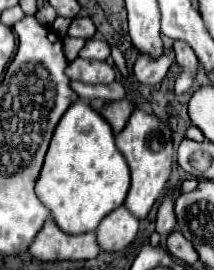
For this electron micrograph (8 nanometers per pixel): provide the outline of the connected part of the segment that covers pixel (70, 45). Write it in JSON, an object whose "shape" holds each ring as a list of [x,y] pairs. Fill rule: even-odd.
{"shape":[[[63,38],[63,50],[65,50],[65,56],[69,58],[69,60],[75,60],[77,58],[77,54],[79,54],[79,50],[83,48],[83,44],[85,44],[85,40],[83,38]]]}

